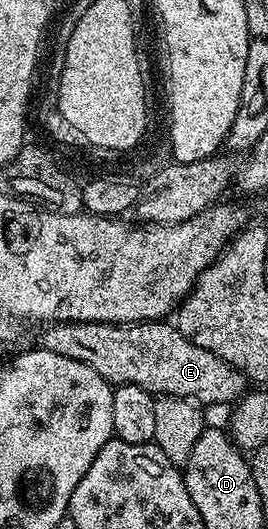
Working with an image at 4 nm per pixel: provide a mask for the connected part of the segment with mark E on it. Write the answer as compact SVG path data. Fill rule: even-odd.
M161 320L158 322L137 322L135 324L113 324L110 322L56 322L49 325L48 330L44 334L43 349L50 352L58 352L58 356L70 356L70 360L78 360L82 364L86 364L90 368L94 368L94 372L98 372L98 376L102 376L107 382L111 382L113 387L117 386L137 386L145 390L147 394L153 396L167 396L170 398L187 398L197 404L208 406L224 406L235 403L244 397L246 393L246 379L241 370L235 370L230 364L226 364L218 356L214 356L214 352L206 352L206 348L198 348L198 344L190 344L190 340L186 340L186 336L182 336L182 332L178 332L175 325L171 321Z

